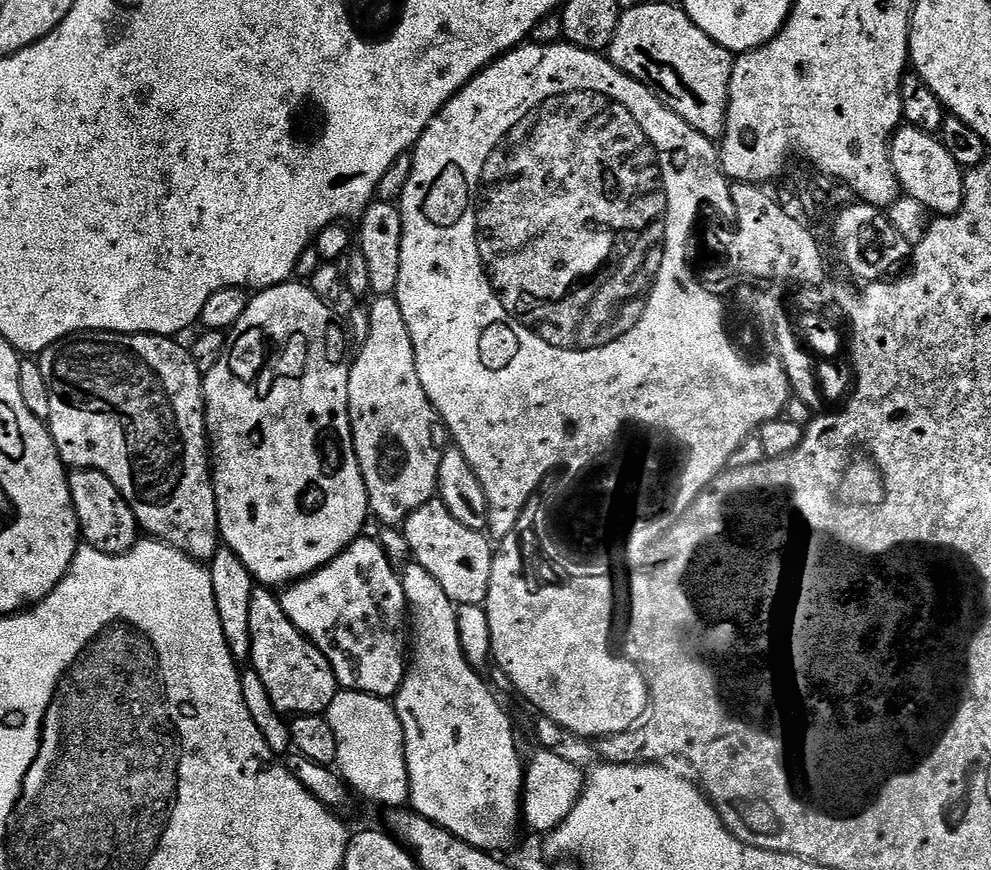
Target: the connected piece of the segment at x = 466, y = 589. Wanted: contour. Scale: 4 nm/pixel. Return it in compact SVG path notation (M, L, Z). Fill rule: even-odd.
M433 498L418 506L404 519L404 540L412 551L411 559L422 566L439 583L456 606L462 604L483 605L490 590L490 570L494 544L484 532L462 526L458 518L446 510L446 506Z

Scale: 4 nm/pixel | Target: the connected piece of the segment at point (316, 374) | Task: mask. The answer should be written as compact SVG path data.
M285 282L276 284L272 288L266 288L257 291L255 295L249 299L246 306L246 314L242 314L242 318L238 318L238 322L227 333L226 343L222 354L214 362L214 366L207 369L203 373L204 382L204 423L206 425L206 435L210 441L210 471L212 473L212 489L214 490L214 498L216 499L216 526L218 529L219 539L222 541L223 547L230 549L234 554L238 554L238 558L242 562L242 566L246 566L246 570L252 575L253 581L260 586L287 586L296 583L297 580L303 580L312 572L316 572L319 568L324 567L333 560L339 552L345 552L355 540L361 539L364 523L370 520L370 509L368 507L368 495L366 494L366 482L362 478L362 470L360 463L356 457L354 450L354 442L352 441L352 423L350 422L350 414L348 413L348 370L349 365L344 364L344 349L346 343L344 333L342 331L341 321L332 317L333 305L329 301L318 298L318 294L314 294L311 287L304 282Z

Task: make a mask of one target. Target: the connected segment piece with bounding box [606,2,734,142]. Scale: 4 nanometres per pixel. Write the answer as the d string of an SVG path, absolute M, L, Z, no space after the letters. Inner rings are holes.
M646 2L637 8L621 11L618 30L608 47L607 57L618 70L630 74L642 86L646 86L678 118L682 118L698 134L716 142L724 135L724 109L728 107L728 87L732 73L733 53L727 52L718 42L706 35L684 12L683 7L672 4L652 4Z

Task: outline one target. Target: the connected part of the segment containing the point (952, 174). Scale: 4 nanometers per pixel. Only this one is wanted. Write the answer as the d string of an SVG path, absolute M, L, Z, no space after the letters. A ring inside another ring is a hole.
M901 126L892 134L888 153L903 195L918 198L918 202L922 202L922 206L929 213L940 218L953 216L960 211L964 201L964 172L933 133L911 126Z

